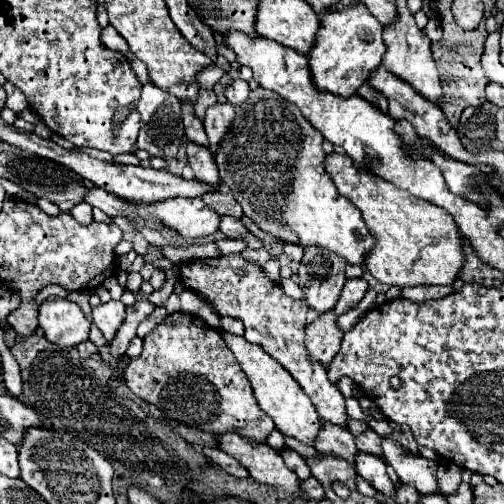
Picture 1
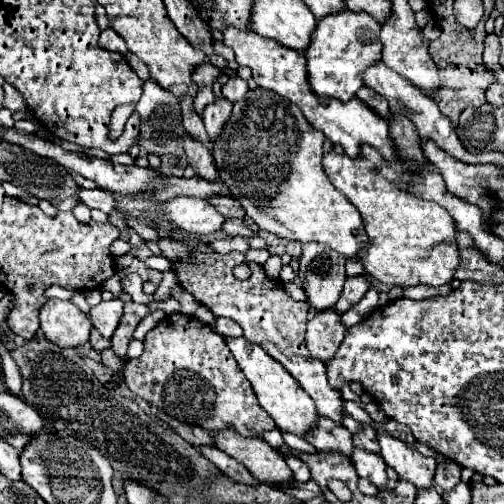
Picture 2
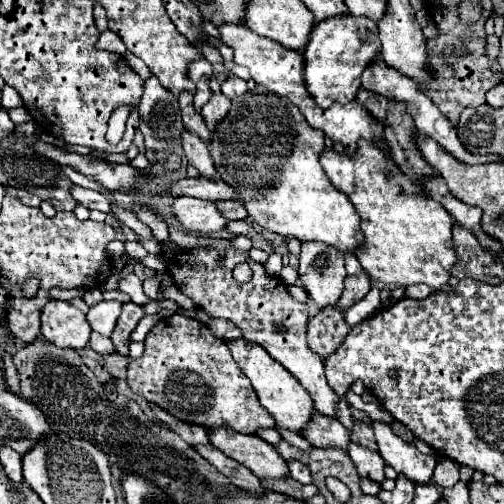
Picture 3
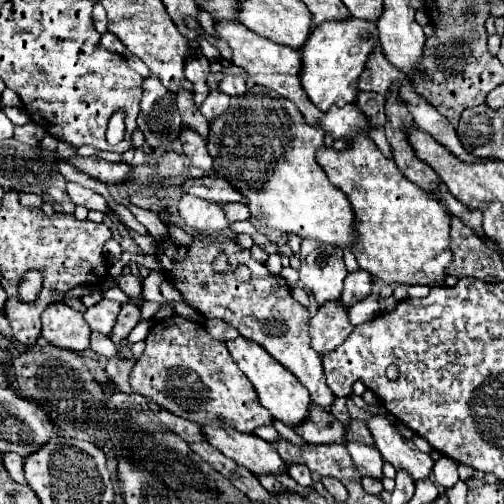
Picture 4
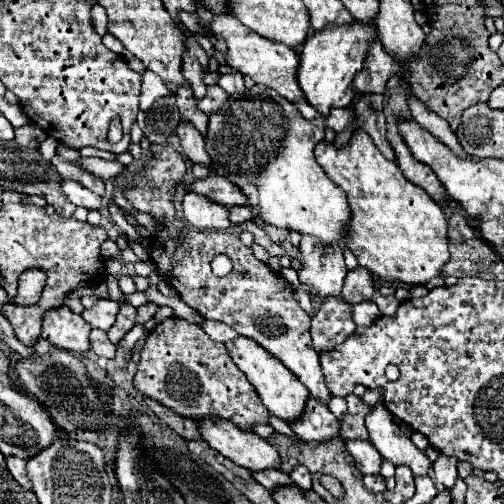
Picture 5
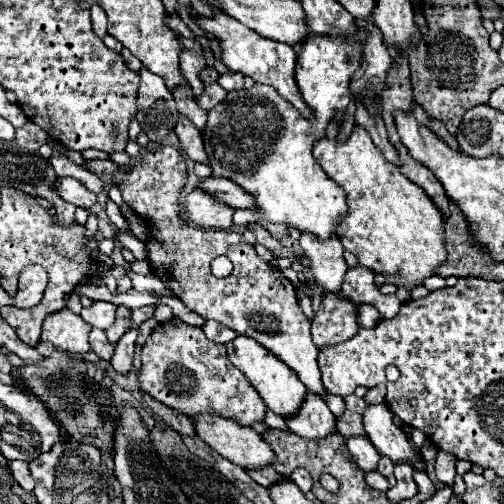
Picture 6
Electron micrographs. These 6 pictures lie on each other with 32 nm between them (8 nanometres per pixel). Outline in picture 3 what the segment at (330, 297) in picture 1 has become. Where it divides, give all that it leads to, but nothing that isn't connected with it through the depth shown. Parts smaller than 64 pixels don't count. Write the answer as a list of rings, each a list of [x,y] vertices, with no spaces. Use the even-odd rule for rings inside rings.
[[[302,242],[300,284],[318,310],[334,306],[344,288],[344,254],[320,242]]]

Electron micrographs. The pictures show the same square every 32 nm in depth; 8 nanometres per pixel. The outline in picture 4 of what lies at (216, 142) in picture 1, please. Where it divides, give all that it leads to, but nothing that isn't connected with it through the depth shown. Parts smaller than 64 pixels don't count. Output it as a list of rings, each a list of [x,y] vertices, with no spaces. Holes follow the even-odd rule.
[[[210,90],[210,96],[200,106],[200,112],[206,116],[208,122],[214,120],[214,116],[220,116],[220,112],[226,112],[230,108],[230,96],[226,96],[222,90]]]

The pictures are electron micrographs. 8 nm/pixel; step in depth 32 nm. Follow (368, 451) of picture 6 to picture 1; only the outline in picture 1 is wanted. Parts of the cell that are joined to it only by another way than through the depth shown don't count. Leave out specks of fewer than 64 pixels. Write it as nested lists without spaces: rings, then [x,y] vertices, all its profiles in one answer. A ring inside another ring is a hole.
[[[360,452],[356,458],[356,472],[364,480],[368,480],[376,488],[376,492],[380,492],[386,500],[396,500],[396,486],[388,478],[386,462],[382,458]]]

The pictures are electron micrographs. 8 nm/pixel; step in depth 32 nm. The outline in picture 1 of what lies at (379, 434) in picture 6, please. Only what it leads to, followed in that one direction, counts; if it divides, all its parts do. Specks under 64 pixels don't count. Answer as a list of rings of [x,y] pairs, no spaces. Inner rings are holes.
[[[382,440],[382,452],[386,456],[386,462],[396,470],[402,484],[414,486],[424,496],[438,492],[436,462],[422,456],[412,456],[410,452],[402,452],[400,444],[392,440]]]

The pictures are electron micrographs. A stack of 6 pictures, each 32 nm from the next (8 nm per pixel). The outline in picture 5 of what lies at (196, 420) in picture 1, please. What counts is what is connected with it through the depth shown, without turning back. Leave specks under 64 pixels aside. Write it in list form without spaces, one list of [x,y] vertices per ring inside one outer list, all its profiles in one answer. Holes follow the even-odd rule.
[[[176,316],[156,324],[156,328],[148,334],[132,384],[140,394],[160,402],[178,416],[196,422],[206,416],[216,416],[236,424],[240,430],[252,430],[258,424],[268,424],[270,412],[260,402],[248,378],[236,368],[226,346],[206,336],[202,326]]]

